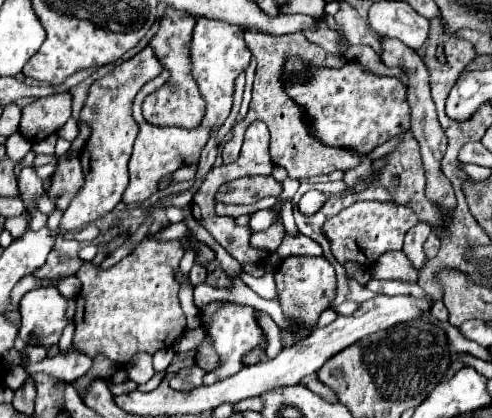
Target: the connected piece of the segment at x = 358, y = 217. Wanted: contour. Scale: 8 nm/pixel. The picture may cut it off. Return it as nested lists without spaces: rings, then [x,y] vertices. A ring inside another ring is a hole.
[[[359,201],[351,207],[343,209],[335,217],[323,223],[323,235],[331,243],[333,257],[345,265],[349,261],[359,263],[363,269],[371,269],[371,265],[385,253],[403,247],[405,233],[419,223],[419,217],[413,209],[397,205],[393,201],[379,203],[379,201]]]

